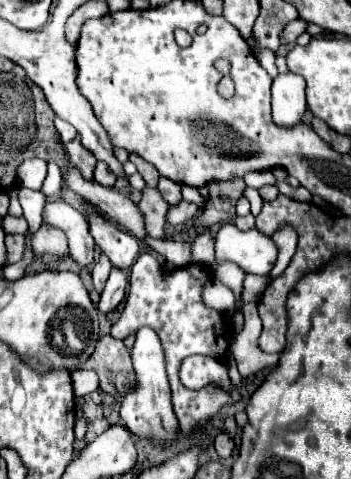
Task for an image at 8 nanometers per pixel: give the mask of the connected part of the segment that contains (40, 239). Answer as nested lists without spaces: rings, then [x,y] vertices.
[[[42,222],[40,230],[30,234],[30,240],[32,240],[32,248],[36,254],[44,254],[44,252],[50,252],[56,256],[68,254],[68,242],[66,242],[64,232],[60,228],[50,226],[50,224]]]

